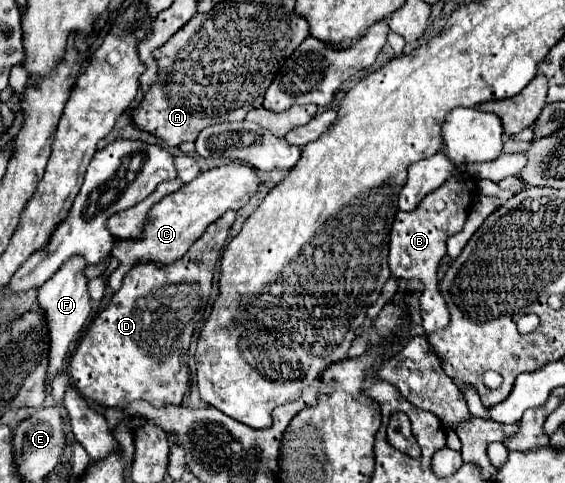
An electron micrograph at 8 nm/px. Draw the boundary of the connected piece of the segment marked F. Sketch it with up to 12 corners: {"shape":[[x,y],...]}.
{"shape":[[68,259],[38,291],[50,335],[46,381],[90,315],[86,267]]}

